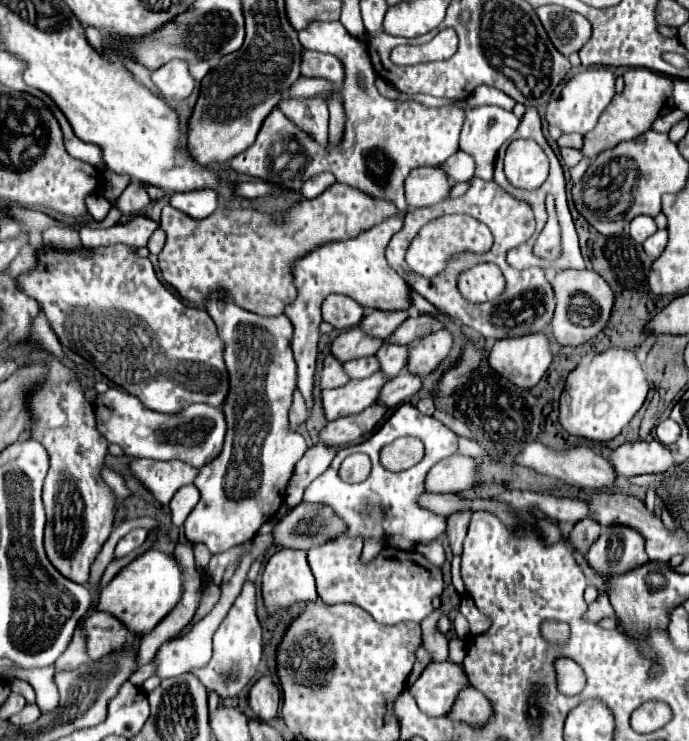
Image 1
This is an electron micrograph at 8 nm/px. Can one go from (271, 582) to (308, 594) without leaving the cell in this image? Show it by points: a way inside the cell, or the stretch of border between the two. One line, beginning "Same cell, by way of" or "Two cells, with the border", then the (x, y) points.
Same cell, by way of (289, 587)

